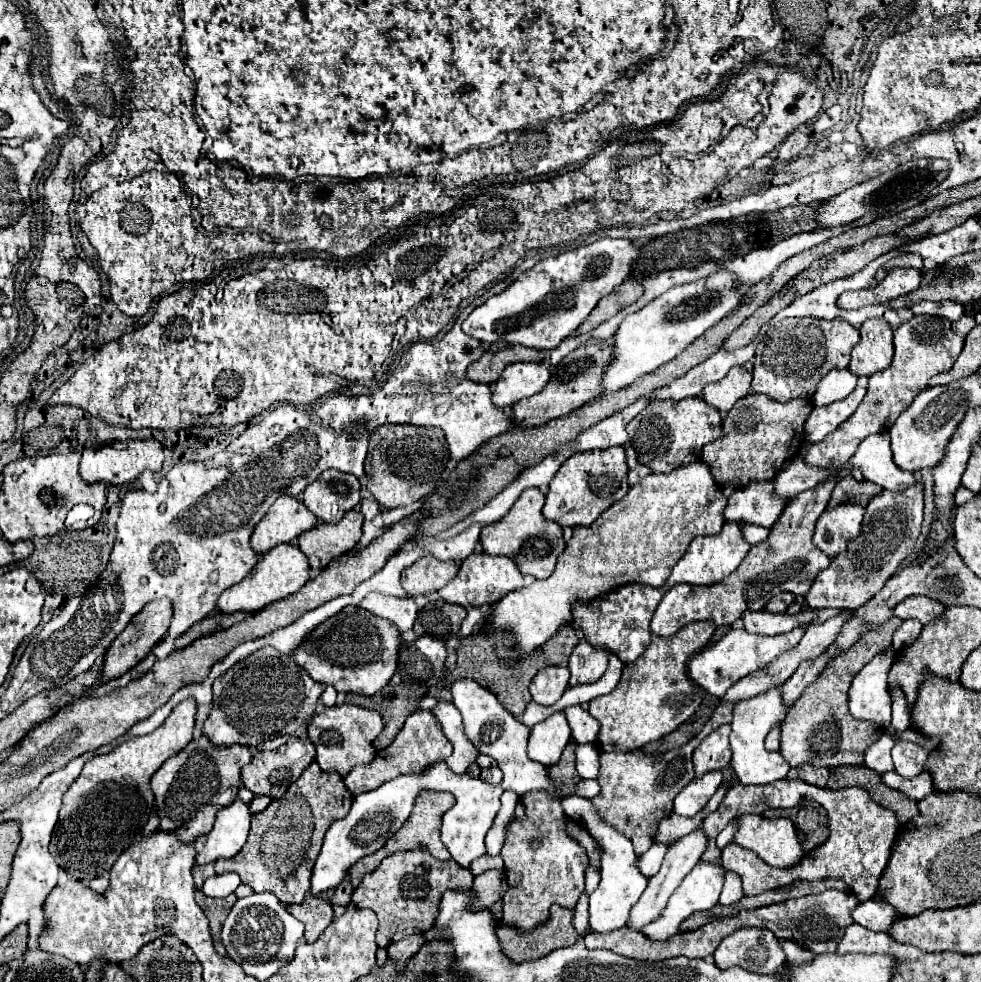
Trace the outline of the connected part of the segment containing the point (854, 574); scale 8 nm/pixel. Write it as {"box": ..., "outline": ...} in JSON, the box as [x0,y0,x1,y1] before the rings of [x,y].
{"box":[806,482,922,610],"outline":[[[916,482],[902,492],[884,490],[874,500],[870,500],[864,514],[862,534],[848,544],[846,554],[836,556],[826,570],[818,572],[810,592],[806,594],[808,606],[856,610],[872,600],[872,596],[876,596],[876,592],[884,588],[888,578],[894,576],[912,556],[914,540],[920,534],[922,508],[922,482]]]}

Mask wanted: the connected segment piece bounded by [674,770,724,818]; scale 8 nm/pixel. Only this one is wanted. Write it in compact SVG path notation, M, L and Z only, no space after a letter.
M712 770L708 774L704 774L698 780L692 780L674 800L674 812L684 816L684 818L694 818L700 810L704 810L704 806L708 804L708 800L712 798L712 794L716 792L716 788L722 784L722 772L720 770Z

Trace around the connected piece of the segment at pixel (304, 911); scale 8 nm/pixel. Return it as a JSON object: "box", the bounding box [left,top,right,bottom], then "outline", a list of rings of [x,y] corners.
{"box":[286,896,334,942],"outline":[[[306,896],[302,904],[288,904],[286,910],[306,926],[306,934],[304,934],[306,942],[318,940],[318,936],[328,928],[328,924],[334,918],[332,904],[316,896]]]}

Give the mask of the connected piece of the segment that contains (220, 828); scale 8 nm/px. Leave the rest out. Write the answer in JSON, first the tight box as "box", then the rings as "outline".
{"box":[196,800,250,866],"outline":[[[242,800],[220,808],[212,832],[206,836],[202,852],[196,856],[200,866],[216,862],[218,858],[230,858],[244,846],[250,830],[250,810]]]}

